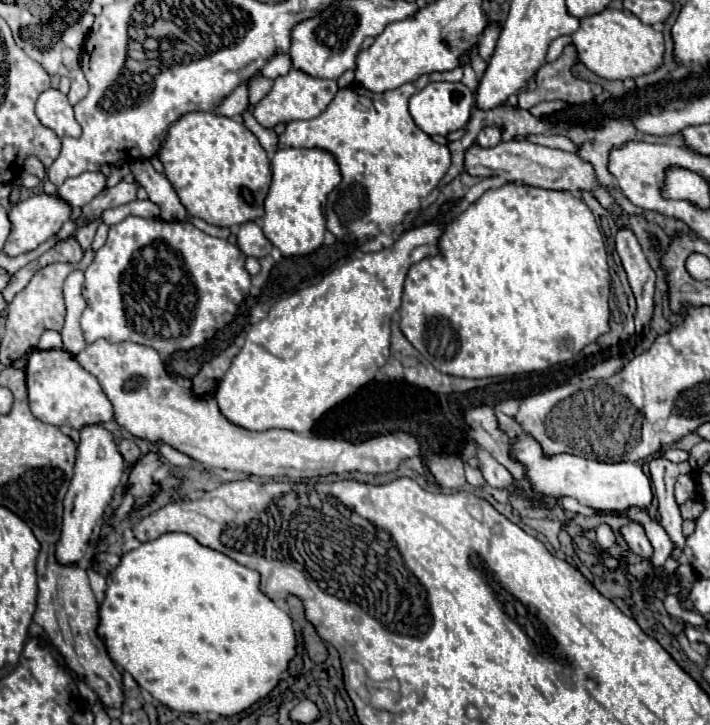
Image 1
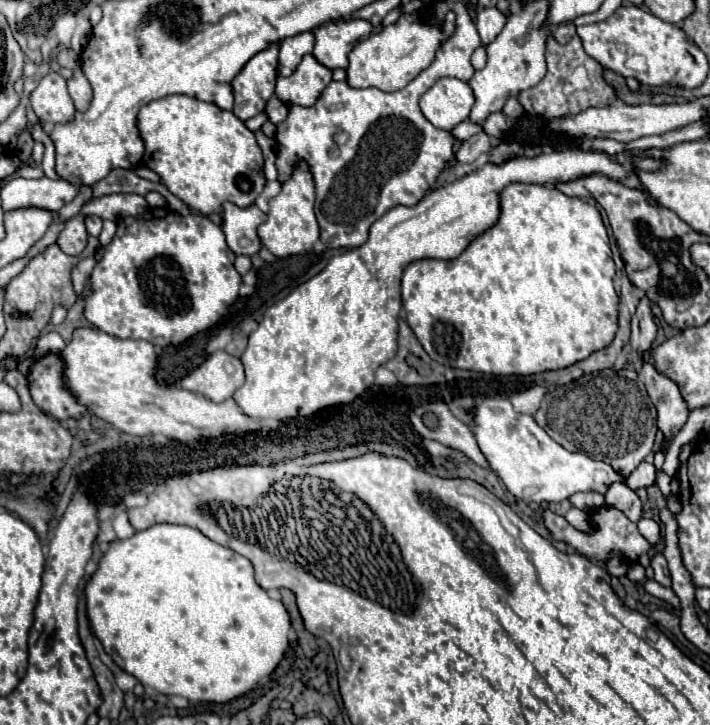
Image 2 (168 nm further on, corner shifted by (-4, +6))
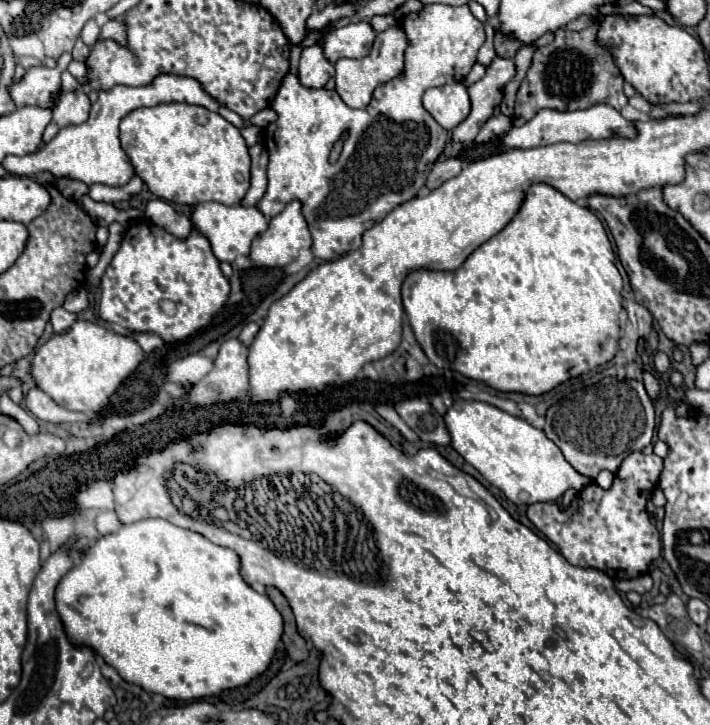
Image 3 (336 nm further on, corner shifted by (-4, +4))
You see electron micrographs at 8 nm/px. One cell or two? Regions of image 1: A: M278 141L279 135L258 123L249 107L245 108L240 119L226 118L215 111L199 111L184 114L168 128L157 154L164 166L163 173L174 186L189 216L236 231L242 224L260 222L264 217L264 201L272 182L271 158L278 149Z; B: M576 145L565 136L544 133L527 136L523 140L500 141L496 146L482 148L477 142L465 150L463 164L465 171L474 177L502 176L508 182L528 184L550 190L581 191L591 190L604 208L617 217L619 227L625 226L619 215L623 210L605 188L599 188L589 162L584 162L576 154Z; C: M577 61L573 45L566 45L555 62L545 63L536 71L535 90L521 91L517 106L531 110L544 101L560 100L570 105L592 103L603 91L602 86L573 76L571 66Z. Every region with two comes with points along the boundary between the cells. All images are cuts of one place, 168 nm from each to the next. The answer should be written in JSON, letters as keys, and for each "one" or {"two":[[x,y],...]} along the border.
{"A":{"two":[[240,119],[257,139],[270,159]]},"B":{"two":[[525,138],[542,145],[574,153]]},"C":"one"}

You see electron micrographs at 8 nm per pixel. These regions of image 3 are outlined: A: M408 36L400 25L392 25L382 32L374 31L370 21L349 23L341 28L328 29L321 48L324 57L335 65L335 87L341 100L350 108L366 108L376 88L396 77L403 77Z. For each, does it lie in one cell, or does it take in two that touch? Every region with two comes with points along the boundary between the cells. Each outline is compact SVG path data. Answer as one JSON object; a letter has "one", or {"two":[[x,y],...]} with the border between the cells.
{"A":{"two":[[376,32],[371,48],[365,55],[356,58],[340,57],[335,62],[335,65]]}}

